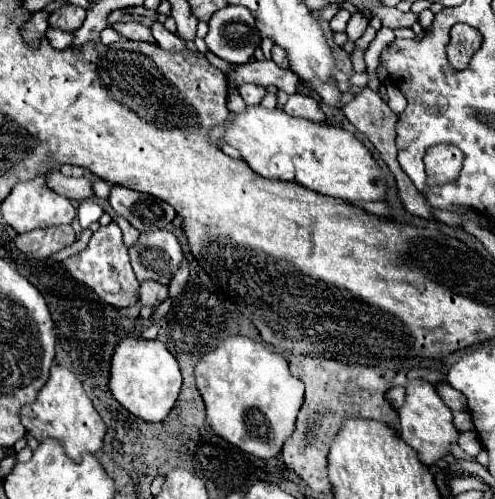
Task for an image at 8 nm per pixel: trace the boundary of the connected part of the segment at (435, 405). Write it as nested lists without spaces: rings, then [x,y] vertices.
[[[410,381],[406,387],[406,401],[400,407],[400,437],[418,451],[420,461],[436,465],[444,455],[450,455],[450,447],[458,443],[460,431],[452,423],[452,411],[438,397],[436,389],[426,381]]]

